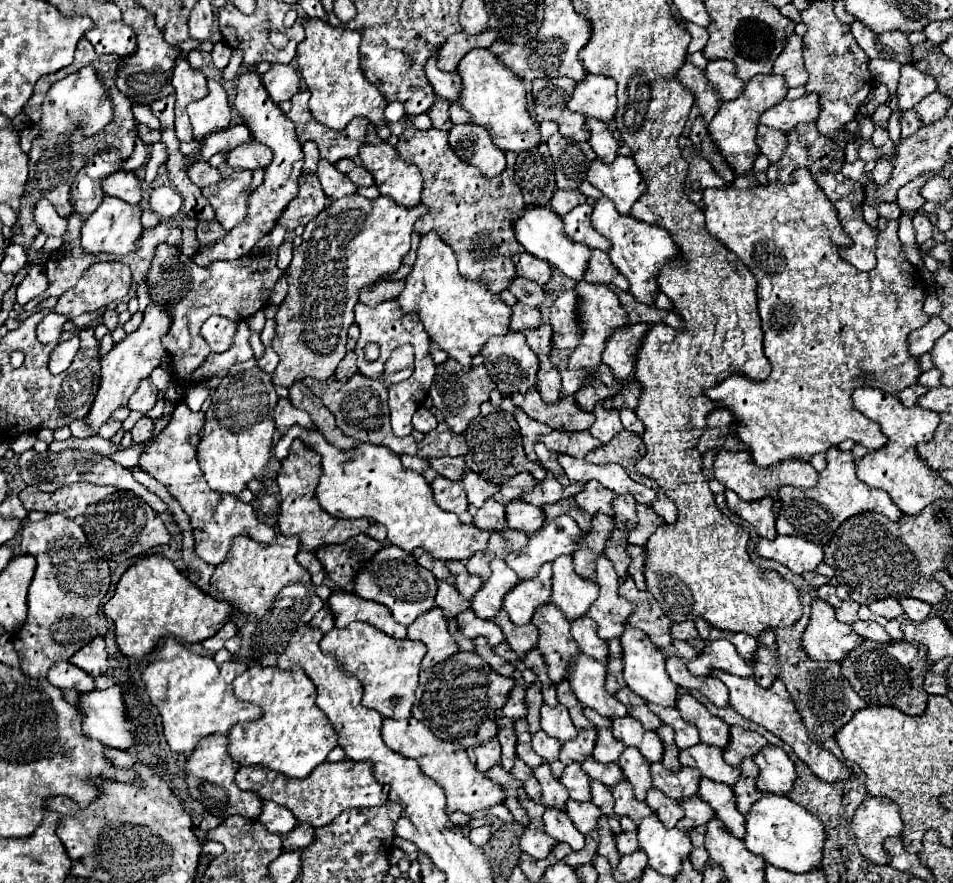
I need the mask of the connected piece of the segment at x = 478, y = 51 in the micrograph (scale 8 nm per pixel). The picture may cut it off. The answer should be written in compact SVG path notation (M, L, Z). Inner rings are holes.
M474 48L470 50L456 68L460 80L462 80L462 90L460 90L460 106L470 114L472 122L478 126L484 126L492 142L502 150L502 152L522 152L530 150L540 144L540 134L538 134L538 124L528 116L526 110L526 90L522 80L506 66L498 62L498 58L486 50L486 48Z

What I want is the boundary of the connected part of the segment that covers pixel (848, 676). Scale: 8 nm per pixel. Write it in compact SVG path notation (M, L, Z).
M864 640L858 648L854 648L844 660L840 660L840 674L844 672L844 680L850 680L856 690L862 690L862 698L874 698L874 706L894 706L904 714L922 714L926 708L926 692L924 692L924 674L930 664L924 660L924 648L920 644L912 644L906 640L892 642L872 642Z

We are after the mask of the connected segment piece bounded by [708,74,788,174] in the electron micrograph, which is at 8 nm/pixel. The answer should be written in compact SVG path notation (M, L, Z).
M758 74L758 76L750 78L748 82L744 82L744 88L742 88L742 92L736 100L724 100L720 104L718 114L708 124L708 132L710 132L712 142L716 144L720 154L726 158L726 162L734 168L736 174L742 174L742 172L750 170L756 156L758 156L756 126L758 126L760 112L764 112L766 108L784 100L786 92L788 92L788 86L786 86L786 80L782 76Z

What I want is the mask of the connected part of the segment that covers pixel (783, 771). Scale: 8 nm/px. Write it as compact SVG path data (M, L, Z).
M768 744L760 752L756 752L752 760L760 768L760 774L756 778L758 790L786 794L792 788L796 780L796 770L794 770L792 760L782 748Z

